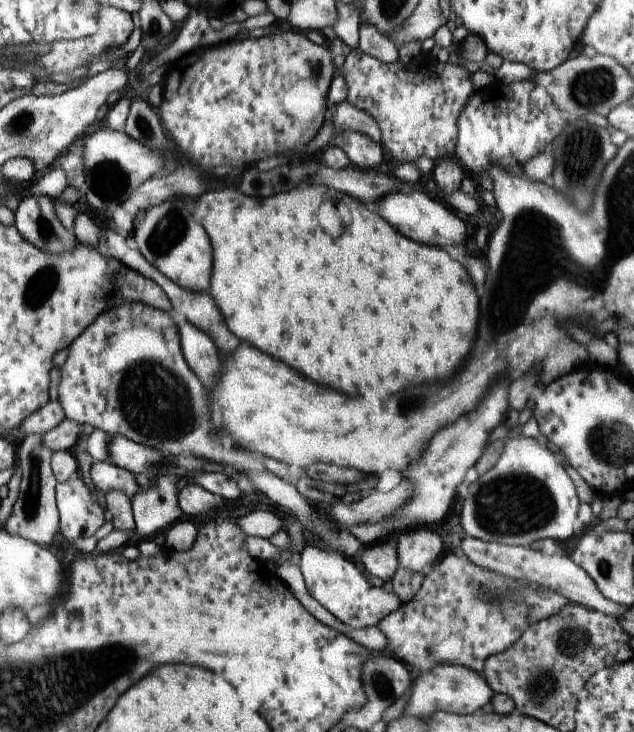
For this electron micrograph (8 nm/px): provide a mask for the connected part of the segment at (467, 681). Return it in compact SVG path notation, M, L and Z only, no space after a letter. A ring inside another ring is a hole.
M435 666L432 670L422 672L412 682L412 685L414 691L408 708L412 708L414 712L420 712L420 714L426 714L428 710L432 710L432 706L438 706L438 708L444 708L444 710L446 710L446 706L456 708L456 710L460 708L460 712L466 706L466 714L472 714L478 708L482 708L494 694L491 686L481 673L465 666Z

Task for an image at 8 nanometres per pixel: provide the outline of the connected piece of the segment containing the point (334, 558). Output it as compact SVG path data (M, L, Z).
M304 544L300 553L299 567L308 592L346 627L361 629L376 626L402 604L392 591L370 585L367 581L368 575L360 564L340 552Z

